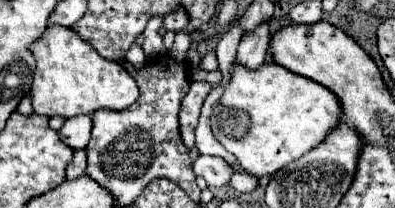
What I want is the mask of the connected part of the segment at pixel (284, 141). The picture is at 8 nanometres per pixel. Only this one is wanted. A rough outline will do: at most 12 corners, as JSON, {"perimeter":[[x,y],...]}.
{"perimeter":[[235,66],[211,128],[261,178],[341,124],[329,88]]}

